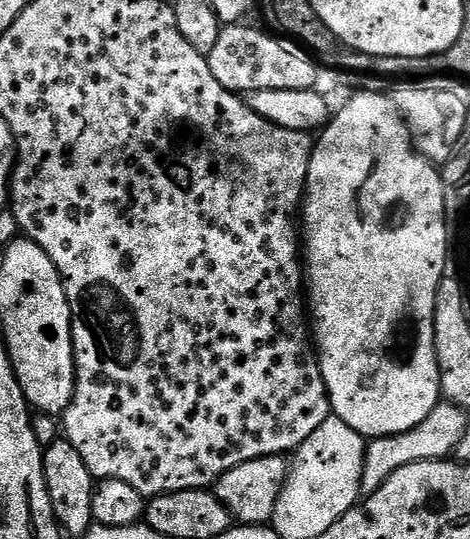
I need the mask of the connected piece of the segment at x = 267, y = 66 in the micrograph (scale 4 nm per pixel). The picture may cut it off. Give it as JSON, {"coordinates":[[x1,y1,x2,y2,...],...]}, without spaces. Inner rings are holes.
{"coordinates":[[245,24,225,25,207,58,211,75,219,79,223,88,238,95,248,95,257,91,303,91,318,84,318,62,304,48,293,43,284,45,271,34]]}

